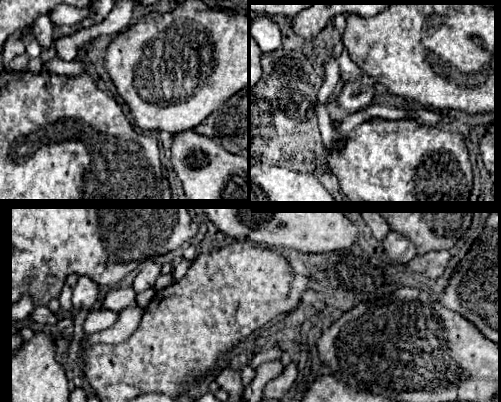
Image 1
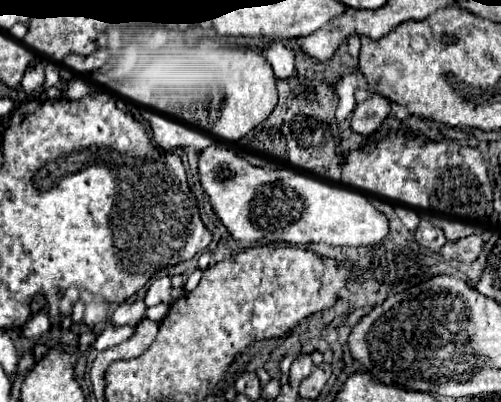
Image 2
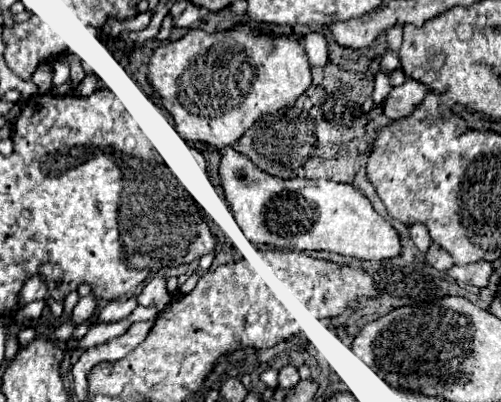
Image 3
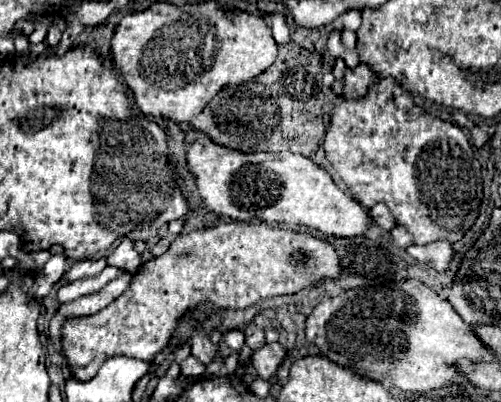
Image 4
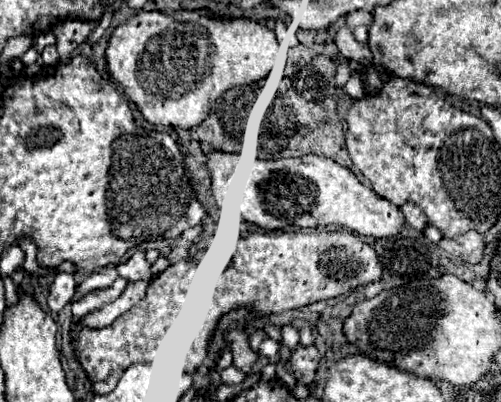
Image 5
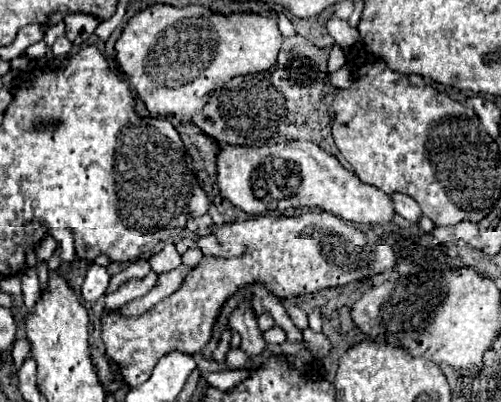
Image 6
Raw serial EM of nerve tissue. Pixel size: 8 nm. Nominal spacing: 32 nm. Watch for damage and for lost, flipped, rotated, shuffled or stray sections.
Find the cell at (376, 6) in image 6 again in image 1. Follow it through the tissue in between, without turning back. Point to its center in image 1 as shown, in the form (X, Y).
(452, 55)

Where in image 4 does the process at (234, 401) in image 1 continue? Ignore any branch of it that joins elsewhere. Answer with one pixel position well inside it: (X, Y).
(203, 350)

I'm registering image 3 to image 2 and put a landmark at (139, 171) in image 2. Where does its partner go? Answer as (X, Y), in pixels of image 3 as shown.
(143, 172)

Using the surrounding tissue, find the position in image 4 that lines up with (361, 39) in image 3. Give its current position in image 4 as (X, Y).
(321, 18)

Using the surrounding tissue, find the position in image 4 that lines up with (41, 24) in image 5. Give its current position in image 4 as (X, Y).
(50, 8)

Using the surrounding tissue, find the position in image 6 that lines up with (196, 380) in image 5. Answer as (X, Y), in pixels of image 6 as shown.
(202, 365)

